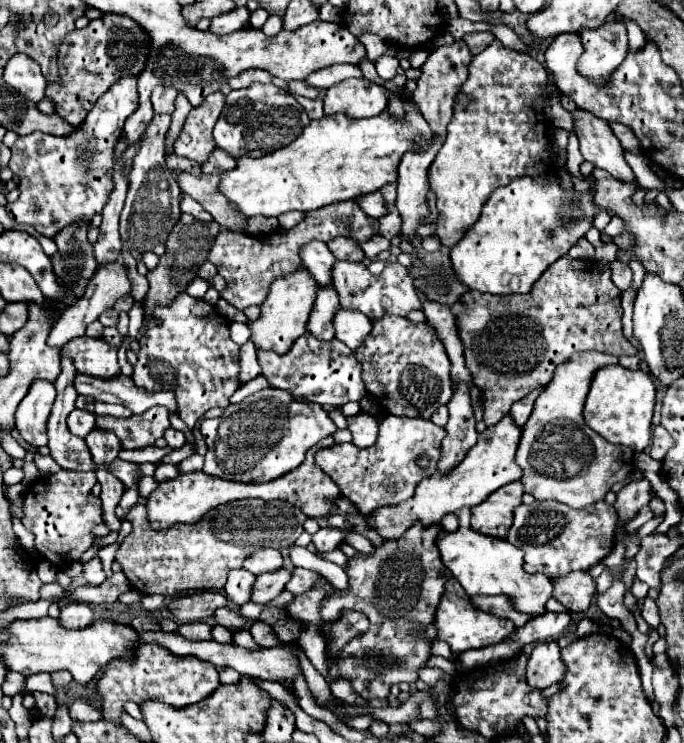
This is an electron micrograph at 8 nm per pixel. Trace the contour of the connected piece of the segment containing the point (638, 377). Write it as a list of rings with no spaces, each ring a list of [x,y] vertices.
[[[622,365],[602,367],[590,385],[584,405],[584,419],[590,429],[610,443],[626,445],[632,451],[644,451],[652,435],[652,415],[656,403],[656,383],[644,371],[630,371]]]

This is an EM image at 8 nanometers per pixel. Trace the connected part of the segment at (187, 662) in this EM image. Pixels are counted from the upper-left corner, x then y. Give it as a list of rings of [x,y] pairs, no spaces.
[[[144,643],[142,649],[138,649],[138,661],[134,661],[134,665],[130,665],[130,661],[112,661],[106,667],[104,675],[98,681],[98,691],[102,695],[104,719],[114,721],[118,725],[126,701],[142,703],[148,699],[158,699],[172,707],[186,707],[214,693],[218,685],[220,681],[214,665],[200,659],[188,659],[188,657],[174,659],[172,653],[158,647],[156,643]]]

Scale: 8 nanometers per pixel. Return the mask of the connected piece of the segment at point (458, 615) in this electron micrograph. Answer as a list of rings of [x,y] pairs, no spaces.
[[[456,579],[446,581],[446,591],[442,595],[442,601],[438,607],[438,617],[436,617],[434,625],[438,629],[438,639],[446,641],[456,655],[470,651],[470,649],[482,649],[482,647],[496,645],[514,631],[512,621],[506,621],[500,617],[490,617],[490,613],[474,611],[474,605],[470,605],[470,597],[466,595],[466,591],[462,589],[462,585]]]

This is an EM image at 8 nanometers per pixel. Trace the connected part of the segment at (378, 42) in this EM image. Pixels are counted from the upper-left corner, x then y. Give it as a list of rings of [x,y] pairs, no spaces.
[[[362,33],[362,35],[358,35],[358,39],[364,43],[364,47],[366,47],[366,51],[368,51],[368,59],[370,59],[370,61],[376,61],[384,51],[388,53],[386,43],[384,43],[378,35],[374,35],[374,33]]]

